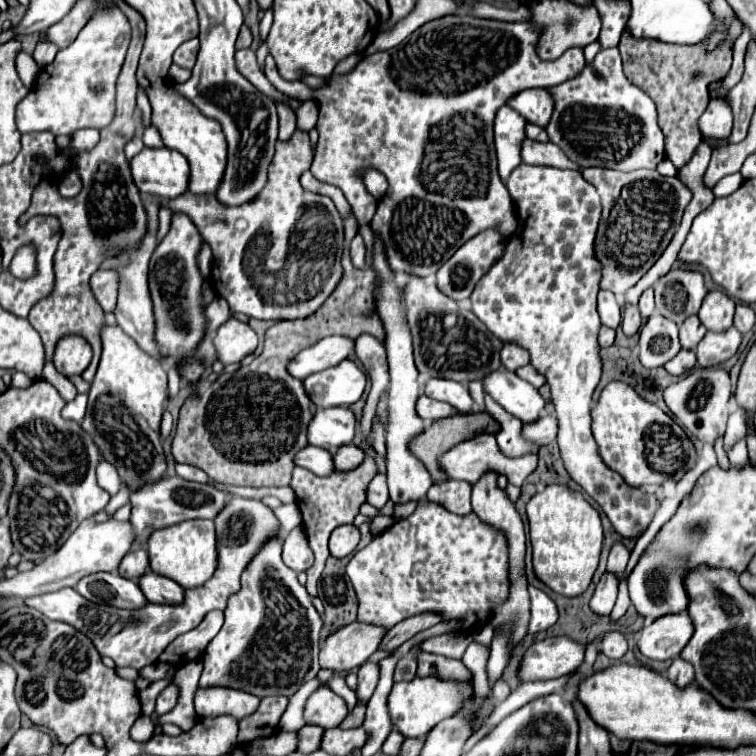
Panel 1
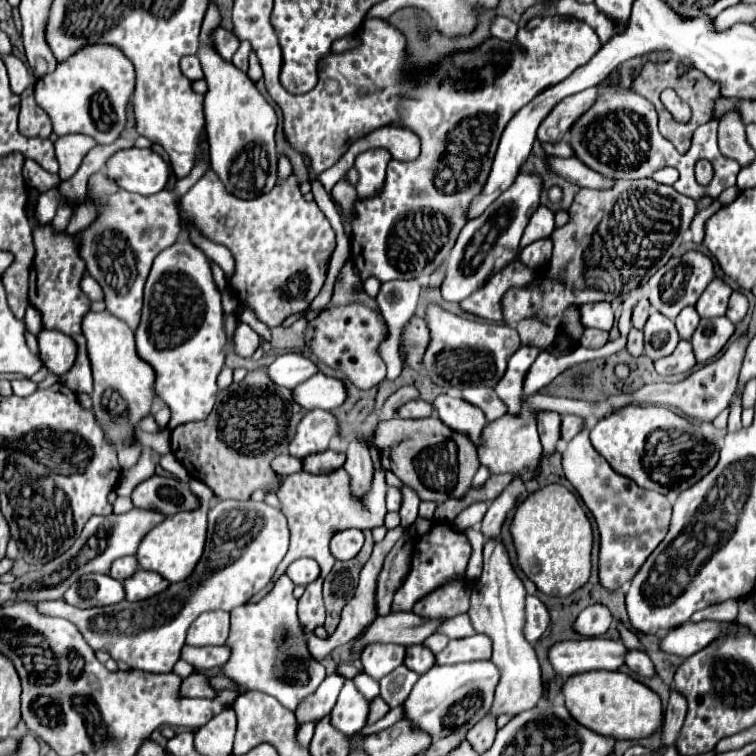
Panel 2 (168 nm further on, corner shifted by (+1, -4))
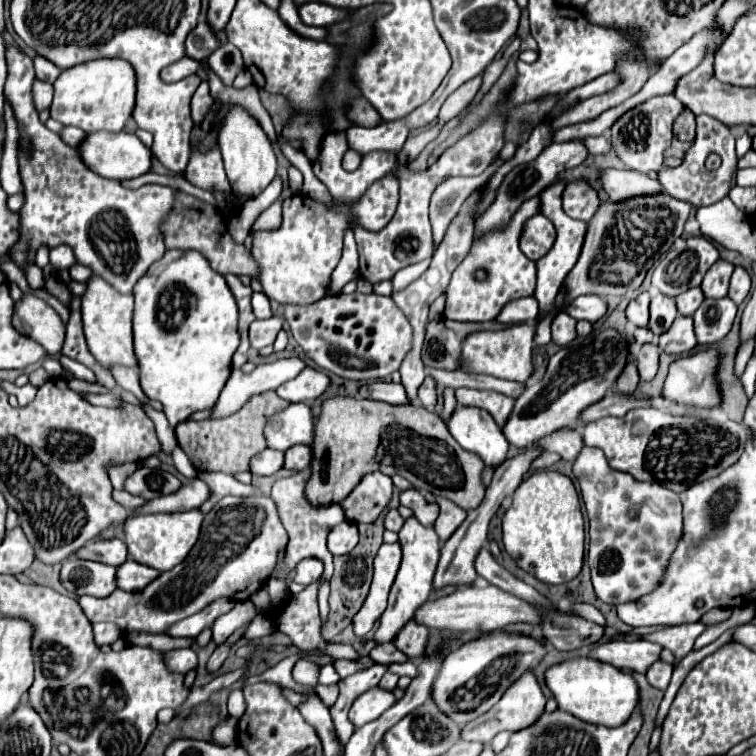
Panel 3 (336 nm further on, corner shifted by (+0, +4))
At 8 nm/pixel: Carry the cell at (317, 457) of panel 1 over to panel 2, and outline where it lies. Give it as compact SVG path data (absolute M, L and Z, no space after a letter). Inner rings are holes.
M291 454L277 456L277 458L273 460L273 470L275 470L275 472L279 472L281 476L301 472L301 458L293 458Z

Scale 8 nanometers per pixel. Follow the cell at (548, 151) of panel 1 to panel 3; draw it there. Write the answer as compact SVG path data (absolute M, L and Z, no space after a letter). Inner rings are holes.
M606 170L602 172L598 182L612 198L612 202L626 202L636 196L650 196L662 192L662 184L658 180L652 180L646 174L634 170Z

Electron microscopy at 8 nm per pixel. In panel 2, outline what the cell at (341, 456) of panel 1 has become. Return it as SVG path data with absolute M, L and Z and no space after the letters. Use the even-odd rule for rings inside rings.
M325 450L303 458L303 470L311 474L329 474L337 468L343 468L343 464L345 464L345 454L337 454L333 450Z

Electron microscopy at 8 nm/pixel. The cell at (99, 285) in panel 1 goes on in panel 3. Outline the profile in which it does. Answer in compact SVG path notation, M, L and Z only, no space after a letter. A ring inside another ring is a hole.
M78 262L74 266L70 266L68 272L70 272L72 280L78 280L78 282L86 282L92 276L92 270L86 268L86 266L82 266L82 264L78 264Z

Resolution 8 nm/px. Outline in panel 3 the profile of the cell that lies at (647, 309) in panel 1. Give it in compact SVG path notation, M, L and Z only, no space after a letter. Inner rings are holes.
M642 292L638 298L634 298L628 308L626 308L626 318L634 326L648 326L648 304L650 304L650 294Z

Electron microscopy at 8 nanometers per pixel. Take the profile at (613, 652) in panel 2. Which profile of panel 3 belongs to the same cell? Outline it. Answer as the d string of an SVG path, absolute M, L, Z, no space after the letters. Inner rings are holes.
M614 640L614 642L600 642L594 648L594 656L602 662L608 662L616 668L628 668L640 674L646 674L648 666L660 660L662 646L644 642L644 640Z

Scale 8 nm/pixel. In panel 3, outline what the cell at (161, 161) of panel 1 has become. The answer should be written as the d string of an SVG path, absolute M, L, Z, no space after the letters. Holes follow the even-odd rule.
M98 130L94 134L86 134L86 138L82 140L82 146L78 146L78 154L88 170L92 170L102 178L114 178L114 180L136 178L140 174L146 174L152 166L150 150L134 134L128 134L128 132L110 134L106 130Z

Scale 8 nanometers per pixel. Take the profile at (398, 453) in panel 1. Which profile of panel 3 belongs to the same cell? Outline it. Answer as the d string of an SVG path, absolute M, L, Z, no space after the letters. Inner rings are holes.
M408 518L406 524L400 530L400 546L402 546L402 564L398 570L398 576L394 580L392 592L390 592L390 600L388 600L388 608L380 618L380 626L376 630L374 642L376 644L384 644L384 642L392 642L398 634L398 630L412 618L414 610L418 610L418 606L422 606L422 602L426 602L426 598L430 598L432 594L432 578L434 578L434 570L440 558L440 538L432 528L422 526L416 518Z

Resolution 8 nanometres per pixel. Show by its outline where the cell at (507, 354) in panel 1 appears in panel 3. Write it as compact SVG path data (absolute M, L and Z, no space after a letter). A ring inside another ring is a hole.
M666 192L660 196L636 198L622 204L612 204L610 200L602 202L602 206L588 224L588 234L584 240L580 260L576 262L574 270L566 276L568 296L564 306L580 294L622 296L640 288L650 266L662 254L666 254L668 244L674 244L674 240L682 236L690 208L692 206L688 202L676 200Z

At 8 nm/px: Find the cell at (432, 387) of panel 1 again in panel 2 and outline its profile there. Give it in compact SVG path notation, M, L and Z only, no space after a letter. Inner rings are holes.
M439 394L433 402L439 418L453 430L465 432L475 444L479 444L479 434L487 424L485 414L463 398L453 398L449 394Z

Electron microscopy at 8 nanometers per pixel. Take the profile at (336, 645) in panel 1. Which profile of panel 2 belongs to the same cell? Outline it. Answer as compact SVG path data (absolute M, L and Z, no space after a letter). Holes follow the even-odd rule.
M395 612L387 616L377 616L355 640L351 650L357 654L371 644L401 644L413 646L421 644L427 636L435 632L441 620L423 620L413 612Z

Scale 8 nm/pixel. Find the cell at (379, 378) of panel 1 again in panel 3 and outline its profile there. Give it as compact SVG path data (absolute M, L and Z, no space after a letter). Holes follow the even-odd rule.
M372 472L362 478L354 492L342 500L342 510L350 522L374 524L382 514L386 514L392 500L392 478L382 472Z

